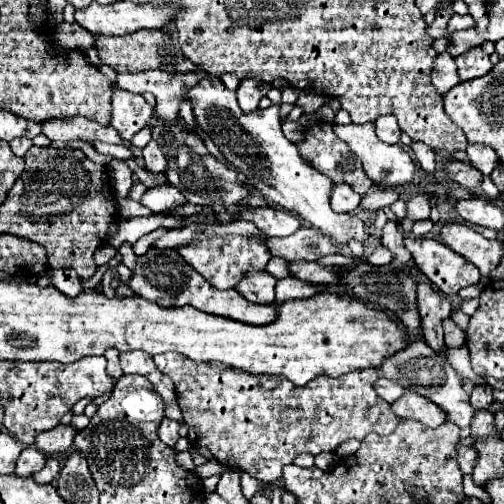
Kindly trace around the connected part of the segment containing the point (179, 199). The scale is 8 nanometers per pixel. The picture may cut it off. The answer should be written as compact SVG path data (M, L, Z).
M171 184L149 188L141 200L141 204L147 208L173 208L173 206L185 204L185 202L187 200L181 196L181 192Z

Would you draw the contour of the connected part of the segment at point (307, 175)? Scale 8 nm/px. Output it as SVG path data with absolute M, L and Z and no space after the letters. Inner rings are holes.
M207 76L197 86L193 86L189 90L189 102L203 132L209 134L209 138L217 144L227 162L241 174L241 180L247 186L263 194L273 204L295 214L297 218L309 222L335 244L347 244L349 240L363 242L369 238L369 228L361 218L355 214L337 214L331 210L329 194L333 194L335 184L329 176L309 166L309 162L299 156L295 144L285 138L281 130L279 106L273 104L265 110L243 114L235 92L227 90L215 76Z

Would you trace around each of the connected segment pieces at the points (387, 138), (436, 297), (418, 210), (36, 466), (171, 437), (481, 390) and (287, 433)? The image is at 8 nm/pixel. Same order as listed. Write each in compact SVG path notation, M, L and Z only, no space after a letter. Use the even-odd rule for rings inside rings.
M381 116L375 120L375 128L377 128L377 136L381 142L385 144L399 144L399 124L395 120L395 116Z
M417 284L417 302L423 324L423 340L439 352L445 346L443 342L443 320L451 316L451 304L445 296L433 290L429 284Z
M417 194L413 200L407 202L407 218L401 220L403 224L403 230L409 232L411 230L411 224L415 220L421 220L421 218L429 218L429 210L431 210L431 204L429 204L429 198L427 194Z
M29 446L21 452L21 456L17 460L15 474L23 476L23 478L29 478L35 472L39 472L43 466L45 466L45 454L41 450L37 450L35 446Z
M163 418L161 426L159 426L159 440L167 446L175 446L175 442L179 440L179 428L181 428L179 422Z
M475 386L475 390L471 392L471 406L475 410L483 410L483 408L491 408L493 404L493 394L487 386Z
M177 352L157 354L153 360L155 366L175 382L177 402L183 412L183 422L189 426L187 438L191 440L191 444L205 446L223 466L247 472L249 476L265 484L273 484L275 480L279 480L281 468L285 464L291 464L293 458L301 452L333 452L341 442L349 438L363 440L369 432L389 436L399 424L399 418L393 414L391 404L379 398L373 390L373 382L377 382L379 370L353 370L349 374L343 374L341 378L321 376L313 378L307 386L295 386L281 376L253 376L243 370L211 362L195 364L193 360Z

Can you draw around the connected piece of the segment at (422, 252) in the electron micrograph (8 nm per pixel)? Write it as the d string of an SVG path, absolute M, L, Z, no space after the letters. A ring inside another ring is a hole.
M405 238L405 248L411 252L421 272L443 292L457 294L461 288L477 284L481 274L477 266L465 262L461 254L453 254L449 246L433 238Z

